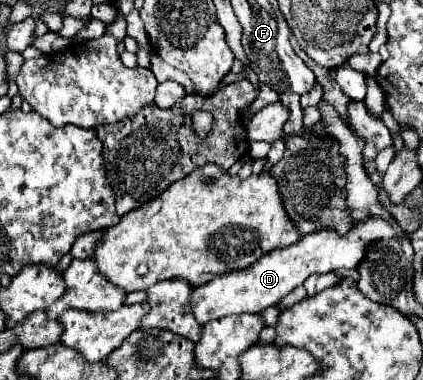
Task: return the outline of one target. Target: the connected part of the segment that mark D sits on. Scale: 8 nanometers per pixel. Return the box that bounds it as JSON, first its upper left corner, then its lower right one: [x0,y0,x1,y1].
[191,218,395,326]

